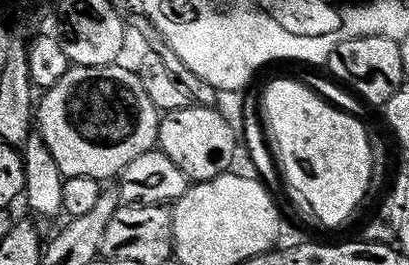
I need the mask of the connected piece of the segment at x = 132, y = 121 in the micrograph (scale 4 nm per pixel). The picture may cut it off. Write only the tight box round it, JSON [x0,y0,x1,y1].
[34,65,161,181]

